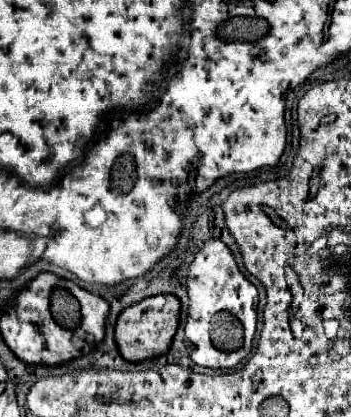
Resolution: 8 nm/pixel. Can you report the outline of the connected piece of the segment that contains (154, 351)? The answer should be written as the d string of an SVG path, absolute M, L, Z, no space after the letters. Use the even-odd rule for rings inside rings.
M176 295L148 297L128 309L124 309L116 323L116 343L122 357L130 363L142 363L168 353L172 337L180 321L180 301Z

